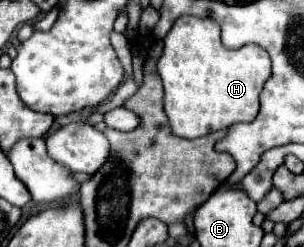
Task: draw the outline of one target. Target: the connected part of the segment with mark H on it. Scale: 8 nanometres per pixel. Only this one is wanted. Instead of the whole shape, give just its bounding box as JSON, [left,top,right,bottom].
[157,16,271,138]

